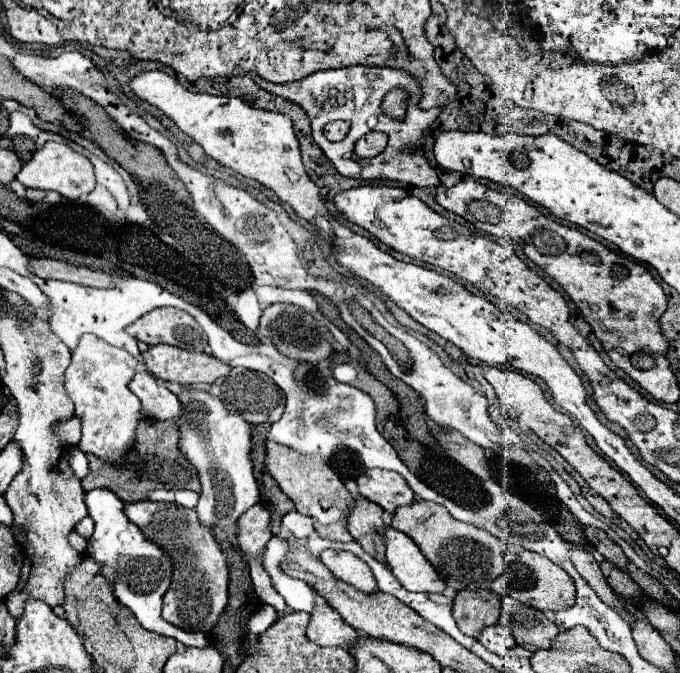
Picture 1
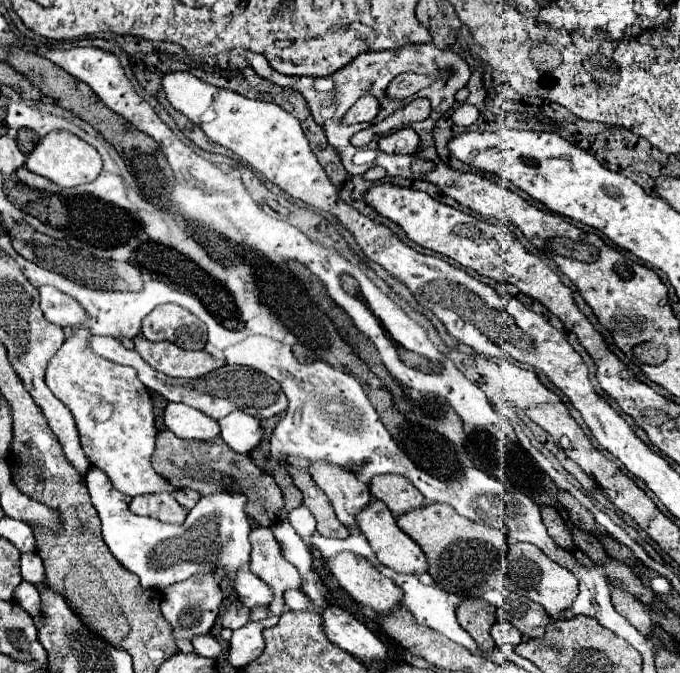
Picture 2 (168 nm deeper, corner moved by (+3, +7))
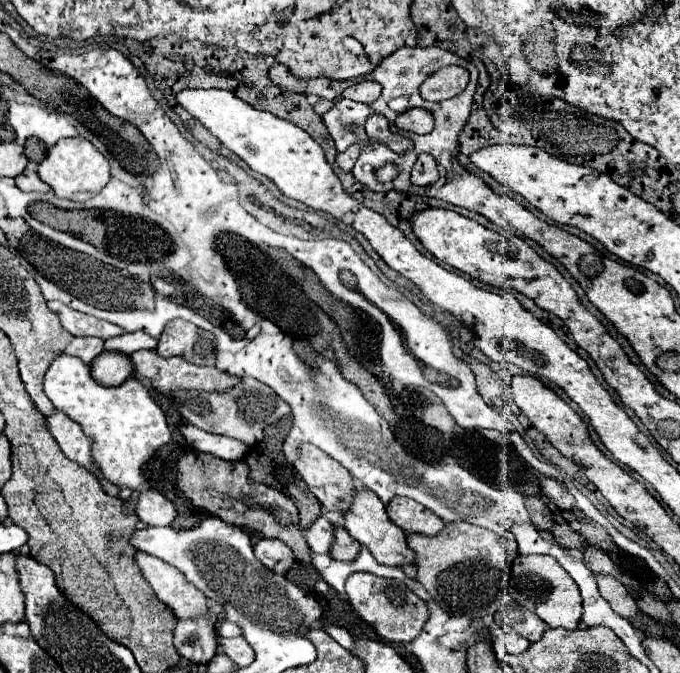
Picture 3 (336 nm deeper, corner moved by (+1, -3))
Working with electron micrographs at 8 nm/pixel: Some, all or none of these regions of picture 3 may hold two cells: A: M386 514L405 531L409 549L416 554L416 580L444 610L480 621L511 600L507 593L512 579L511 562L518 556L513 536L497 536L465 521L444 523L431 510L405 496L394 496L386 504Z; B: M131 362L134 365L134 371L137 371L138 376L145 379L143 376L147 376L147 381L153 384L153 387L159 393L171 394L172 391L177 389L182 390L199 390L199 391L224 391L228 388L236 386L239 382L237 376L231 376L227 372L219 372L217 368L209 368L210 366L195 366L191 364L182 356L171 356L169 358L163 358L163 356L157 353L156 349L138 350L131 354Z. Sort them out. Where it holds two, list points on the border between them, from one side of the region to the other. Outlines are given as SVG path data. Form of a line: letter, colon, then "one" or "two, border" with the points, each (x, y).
A: two, border (445, 523), (433, 535), (418, 532), (411, 532), (406, 535)
B: one

